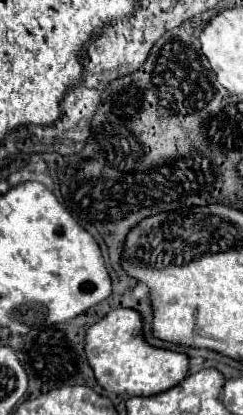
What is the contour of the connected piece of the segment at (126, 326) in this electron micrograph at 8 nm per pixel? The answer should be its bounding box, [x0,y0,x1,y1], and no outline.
[85,309,189,397]

